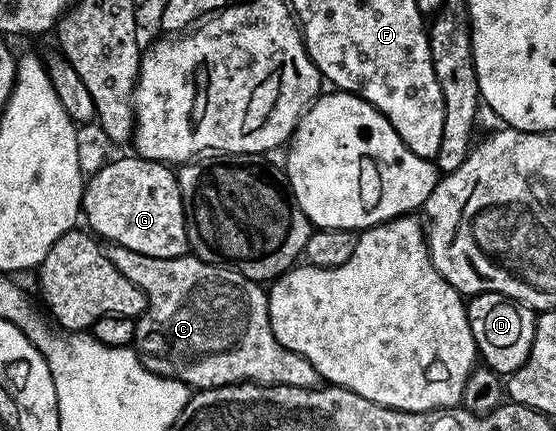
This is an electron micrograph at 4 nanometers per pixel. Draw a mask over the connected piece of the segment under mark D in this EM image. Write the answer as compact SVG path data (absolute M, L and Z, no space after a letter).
M476 293L466 302L467 318L482 364L500 375L516 373L529 359L535 334L536 310L500 293Z

